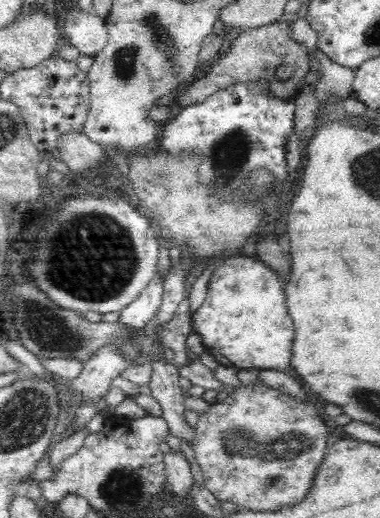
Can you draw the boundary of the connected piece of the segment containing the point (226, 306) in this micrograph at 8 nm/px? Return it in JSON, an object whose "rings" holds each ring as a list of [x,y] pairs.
{"rings":[[[240,253],[223,257],[223,263],[210,275],[208,291],[202,305],[192,313],[192,331],[201,337],[205,350],[214,355],[219,365],[241,369],[274,369],[283,371],[291,363],[295,329],[287,313],[285,293],[279,277],[261,260]]]}

